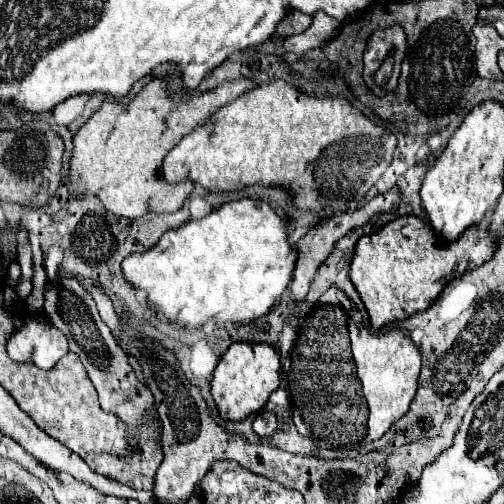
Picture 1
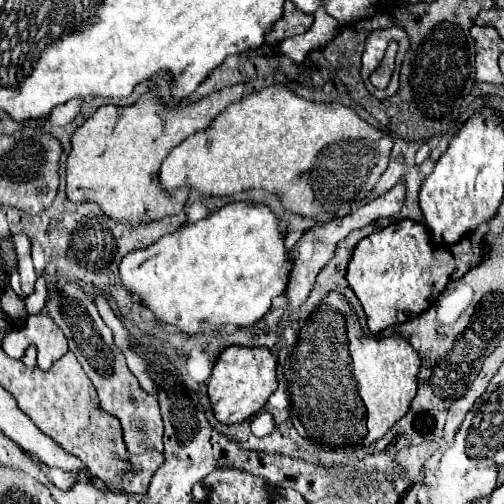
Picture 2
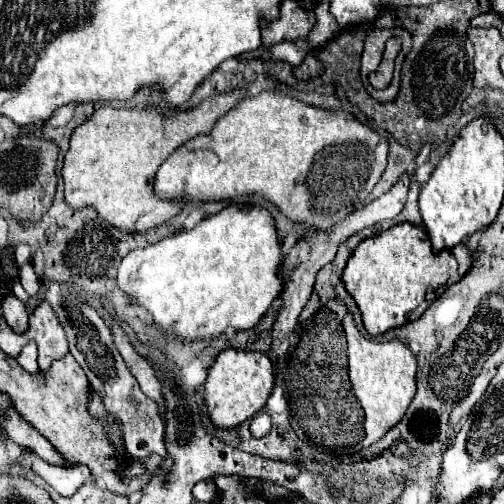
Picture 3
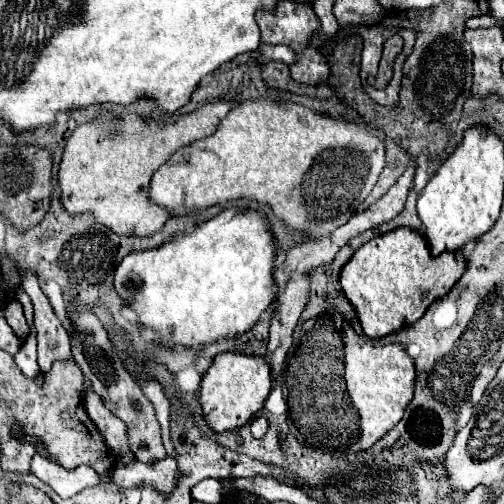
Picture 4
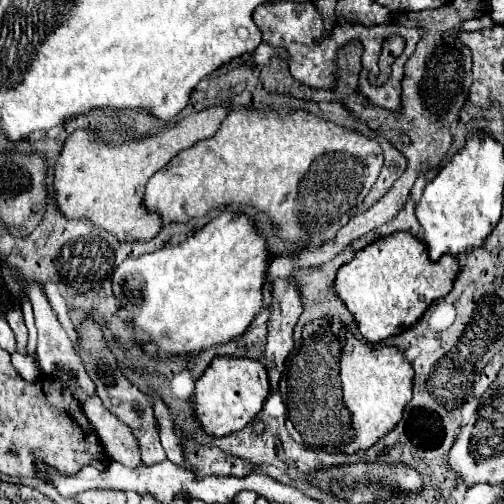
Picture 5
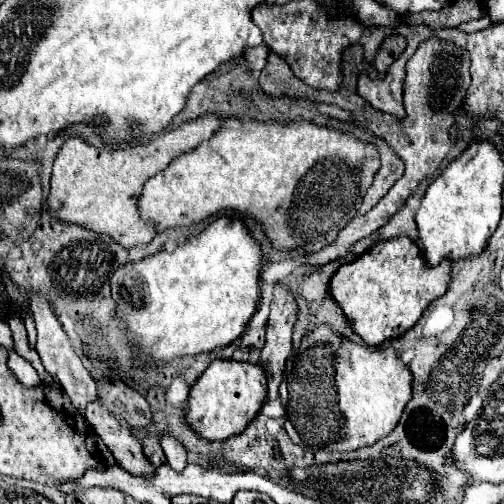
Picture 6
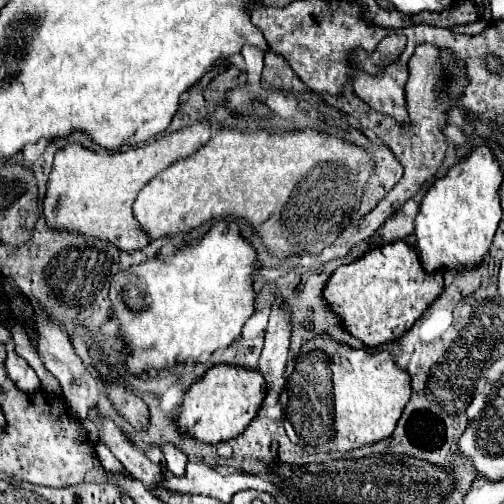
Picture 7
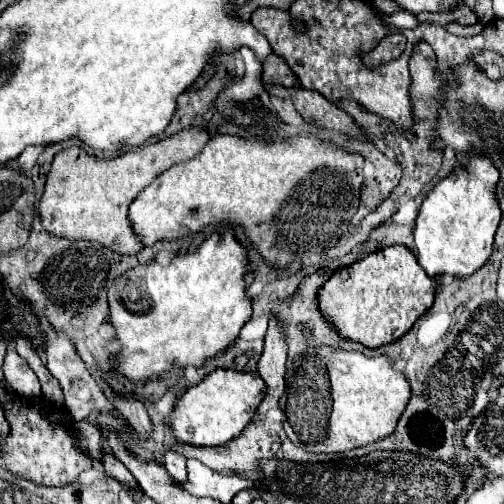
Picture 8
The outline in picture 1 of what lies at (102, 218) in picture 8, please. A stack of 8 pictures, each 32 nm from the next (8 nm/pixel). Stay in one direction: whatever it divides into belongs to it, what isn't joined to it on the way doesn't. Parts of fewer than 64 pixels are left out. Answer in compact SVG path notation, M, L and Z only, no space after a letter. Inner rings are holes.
M240 78L224 82L200 96L168 96L162 80L152 80L136 100L128 104L104 102L74 136L74 152L68 170L70 196L92 194L100 198L110 214L128 220L142 218L148 212L178 212L194 186L190 182L166 186L160 180L162 160L184 138L184 132L192 132L192 128L206 124L214 112L234 102L250 88L252 80Z

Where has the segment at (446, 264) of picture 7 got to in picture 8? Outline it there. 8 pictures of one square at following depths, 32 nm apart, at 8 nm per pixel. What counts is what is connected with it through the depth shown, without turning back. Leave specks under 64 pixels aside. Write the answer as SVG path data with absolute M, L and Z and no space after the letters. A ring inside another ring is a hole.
M472 158L466 168L456 168L448 178L434 186L422 202L414 224L414 244L418 264L430 278L444 274L468 278L488 264L494 232L500 222L500 206L494 198L498 170L486 158Z

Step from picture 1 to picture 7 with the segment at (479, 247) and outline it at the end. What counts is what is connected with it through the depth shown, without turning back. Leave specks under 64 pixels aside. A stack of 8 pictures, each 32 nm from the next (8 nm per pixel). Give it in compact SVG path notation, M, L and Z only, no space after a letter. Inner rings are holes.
M394 242L364 254L360 260L348 266L340 266L328 280L322 296L324 296L324 302L328 302L330 310L338 316L344 330L348 330L364 346L376 348L380 344L394 342L404 332L408 332L408 328L412 328L412 324L436 300L436 296L440 294L440 288L442 288L442 272L440 276L428 276L424 268L420 268L420 260L416 260L414 248L408 246L406 242Z

